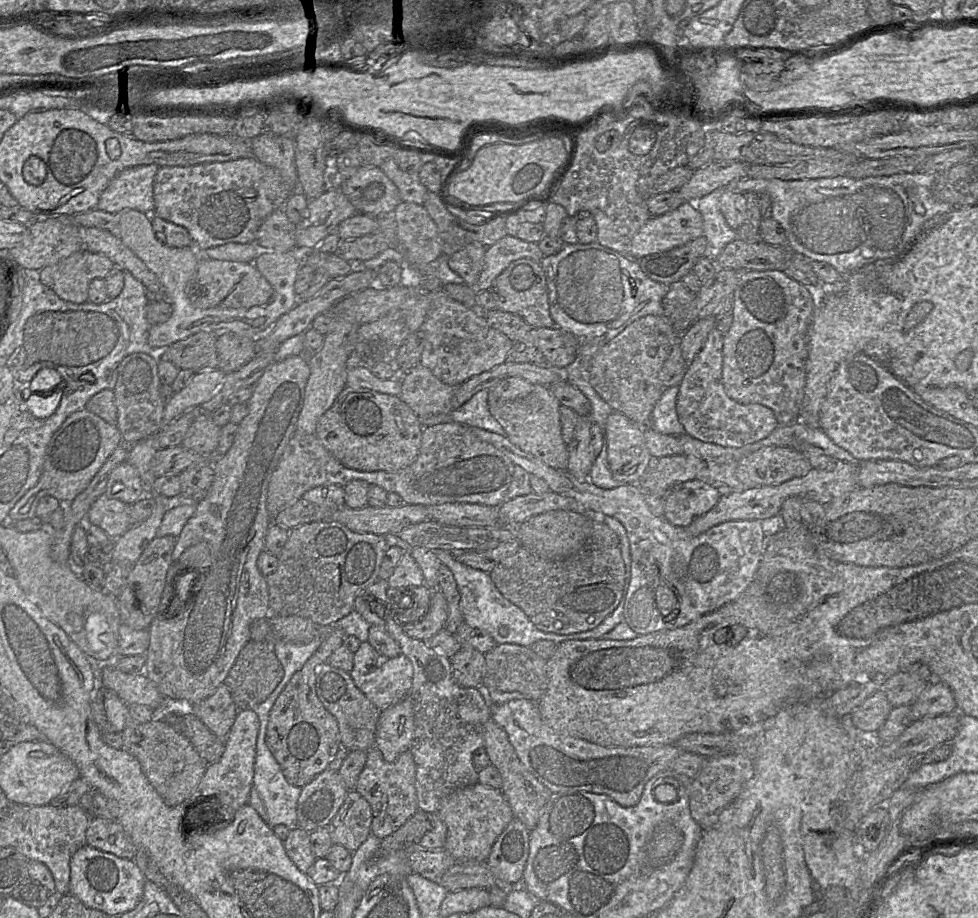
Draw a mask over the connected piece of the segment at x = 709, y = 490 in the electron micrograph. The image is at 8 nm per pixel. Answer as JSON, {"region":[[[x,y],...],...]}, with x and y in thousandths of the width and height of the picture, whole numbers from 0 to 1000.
{"region":[[[713,521],[690,527],[681,536],[678,564],[698,575],[730,553],[737,541],[733,531]]]}

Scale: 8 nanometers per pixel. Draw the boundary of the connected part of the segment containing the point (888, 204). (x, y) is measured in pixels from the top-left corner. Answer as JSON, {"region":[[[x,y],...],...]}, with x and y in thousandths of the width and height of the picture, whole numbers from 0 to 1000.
{"region":[[[918,188],[910,192],[895,192],[895,193],[887,193],[887,194],[872,194],[869,192],[856,192],[856,193],[845,193],[837,195],[818,195],[818,196],[799,196],[799,195],[771,195],[771,194],[758,194],[753,196],[742,204],[736,204],[728,208],[727,210],[719,214],[714,217],[712,221],[712,227],[718,234],[719,237],[719,256],[723,260],[723,279],[731,284],[732,279],[737,275],[737,272],[746,264],[755,260],[754,251],[747,248],[741,236],[739,235],[736,228],[736,215],[740,208],[746,207],[749,209],[772,209],[775,211],[784,210],[788,214],[789,217],[789,235],[792,241],[794,241],[803,252],[805,258],[805,269],[811,276],[817,276],[822,278],[828,283],[844,285],[850,290],[852,290],[858,297],[862,301],[870,298],[871,296],[878,294],[879,292],[893,286],[897,283],[909,282],[920,279],[923,277],[938,260],[941,254],[944,251],[945,244],[955,236],[958,233],[969,232],[973,230],[976,225],[968,220],[961,219],[957,217],[953,211],[953,203],[956,199],[958,191],[960,188]]]}

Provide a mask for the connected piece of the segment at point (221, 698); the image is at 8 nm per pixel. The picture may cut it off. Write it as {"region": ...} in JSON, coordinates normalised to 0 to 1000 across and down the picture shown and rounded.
{"region":[[[228,744],[215,759],[198,767],[196,777],[222,803],[230,805],[243,777],[233,748]]]}

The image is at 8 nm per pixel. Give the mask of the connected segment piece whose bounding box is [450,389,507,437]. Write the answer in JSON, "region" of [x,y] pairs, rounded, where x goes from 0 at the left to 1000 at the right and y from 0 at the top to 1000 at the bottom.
{"region":[[[500,424],[489,426],[471,443],[463,446],[460,452],[464,460],[493,466],[518,476],[517,469],[500,447],[499,430]]]}

